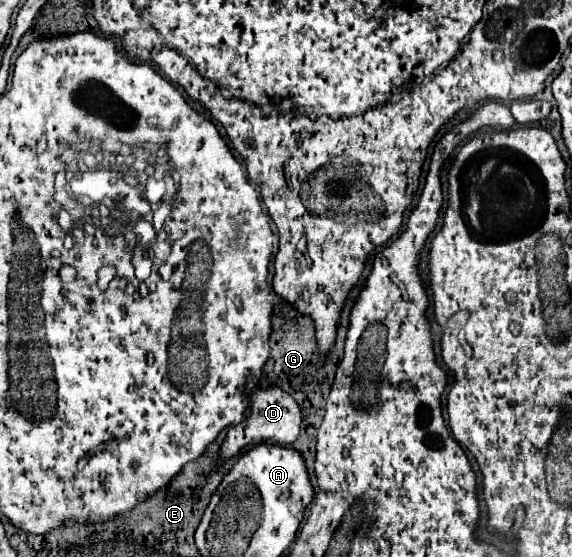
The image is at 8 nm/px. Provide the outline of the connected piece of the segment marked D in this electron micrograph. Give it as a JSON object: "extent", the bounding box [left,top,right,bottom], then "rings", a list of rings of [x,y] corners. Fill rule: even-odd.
{"extent":[221,388,301,458],"rings":[[[269,388],[269,390],[259,390],[251,394],[251,414],[245,422],[241,422],[239,426],[229,428],[227,438],[221,446],[221,456],[223,458],[231,458],[235,456],[243,446],[249,444],[259,444],[263,440],[275,440],[275,444],[283,444],[289,446],[297,440],[299,436],[299,426],[301,426],[301,410],[297,406],[297,402],[283,390],[279,388]]]}

